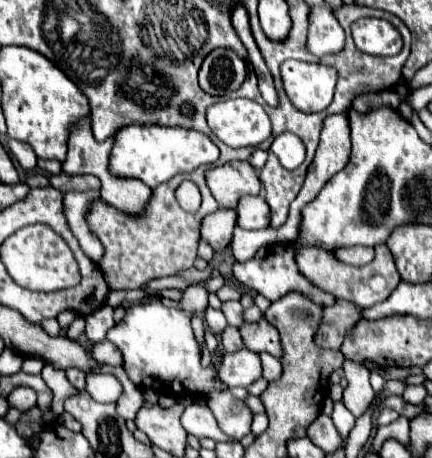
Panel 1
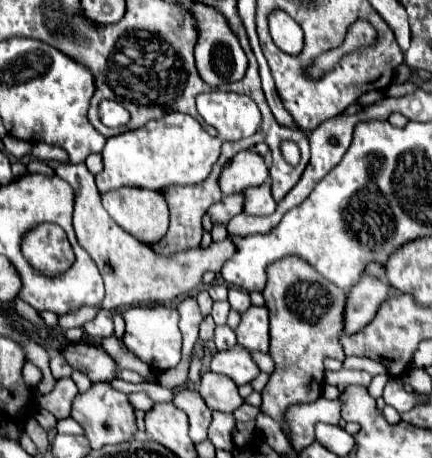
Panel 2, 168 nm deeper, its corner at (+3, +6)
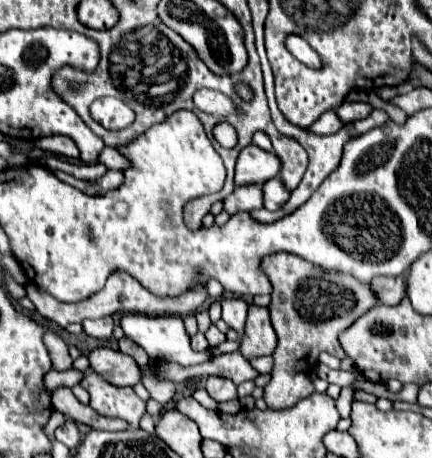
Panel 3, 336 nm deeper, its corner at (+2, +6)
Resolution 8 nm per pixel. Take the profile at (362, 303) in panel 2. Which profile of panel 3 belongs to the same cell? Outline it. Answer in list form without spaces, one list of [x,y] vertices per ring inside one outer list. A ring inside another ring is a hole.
[[[374,277],[370,287],[378,305],[396,305],[406,295],[404,277]]]

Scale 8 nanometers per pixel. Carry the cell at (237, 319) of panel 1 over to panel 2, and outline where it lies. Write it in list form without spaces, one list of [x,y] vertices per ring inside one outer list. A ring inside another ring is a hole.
[[[217,301],[213,303],[213,311],[211,311],[211,317],[215,321],[215,325],[225,325],[227,321],[227,315],[229,315],[229,303],[227,301]]]

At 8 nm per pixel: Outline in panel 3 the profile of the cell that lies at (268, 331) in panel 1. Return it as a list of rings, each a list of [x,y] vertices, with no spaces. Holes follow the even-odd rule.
[[[250,305],[244,335],[240,341],[242,355],[246,359],[254,359],[260,355],[272,355],[274,349],[276,349],[276,337],[274,337],[268,309]]]

